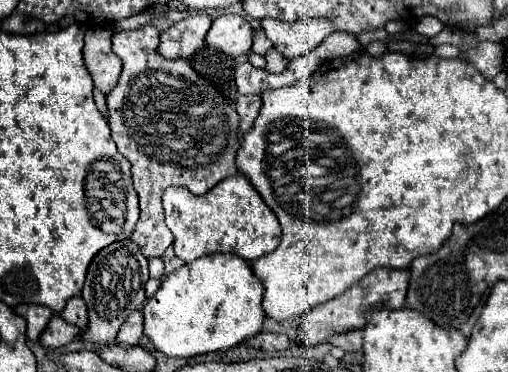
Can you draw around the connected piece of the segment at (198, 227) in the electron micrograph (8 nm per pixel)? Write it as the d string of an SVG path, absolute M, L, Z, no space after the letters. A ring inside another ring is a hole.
M241 172L221 180L205 196L197 196L189 192L189 188L165 188L163 210L165 224L175 236L175 254L183 262L193 262L195 258L213 252L231 252L251 262L263 254L271 254L281 242L281 226L277 216Z

